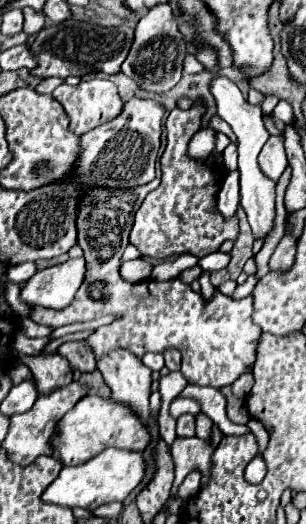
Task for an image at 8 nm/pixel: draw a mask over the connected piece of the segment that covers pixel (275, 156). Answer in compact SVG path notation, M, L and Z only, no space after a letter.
M269 136L265 142L261 154L259 154L259 166L271 180L279 180L283 170L287 168L287 156L283 148L283 136Z

